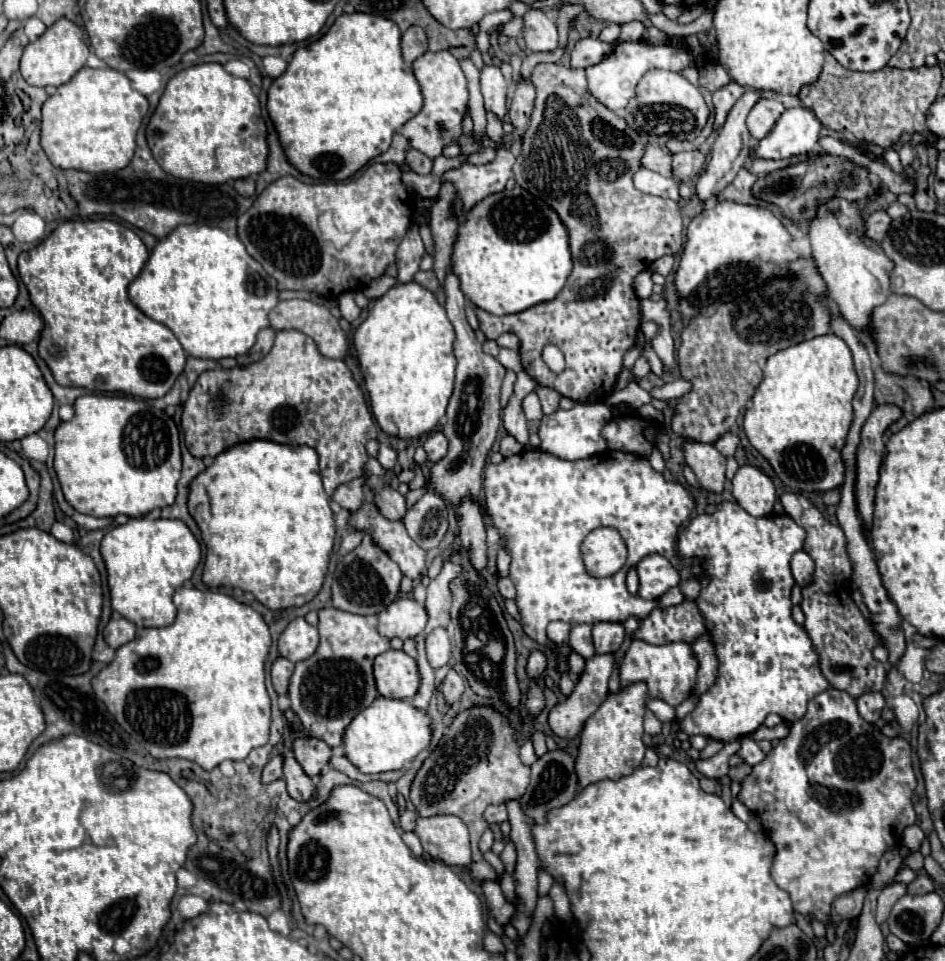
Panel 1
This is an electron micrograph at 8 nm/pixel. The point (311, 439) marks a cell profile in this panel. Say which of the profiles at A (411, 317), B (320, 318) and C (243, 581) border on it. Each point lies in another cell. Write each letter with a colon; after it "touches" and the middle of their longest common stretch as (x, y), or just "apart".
A: touches (372, 415)
B: touches (313, 341)
C: touches (286, 445)

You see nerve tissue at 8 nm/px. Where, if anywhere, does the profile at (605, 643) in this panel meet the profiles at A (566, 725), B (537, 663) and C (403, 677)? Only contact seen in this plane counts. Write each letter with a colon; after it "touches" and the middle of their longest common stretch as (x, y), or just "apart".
A: touches (604, 653)
B: apart
C: apart

